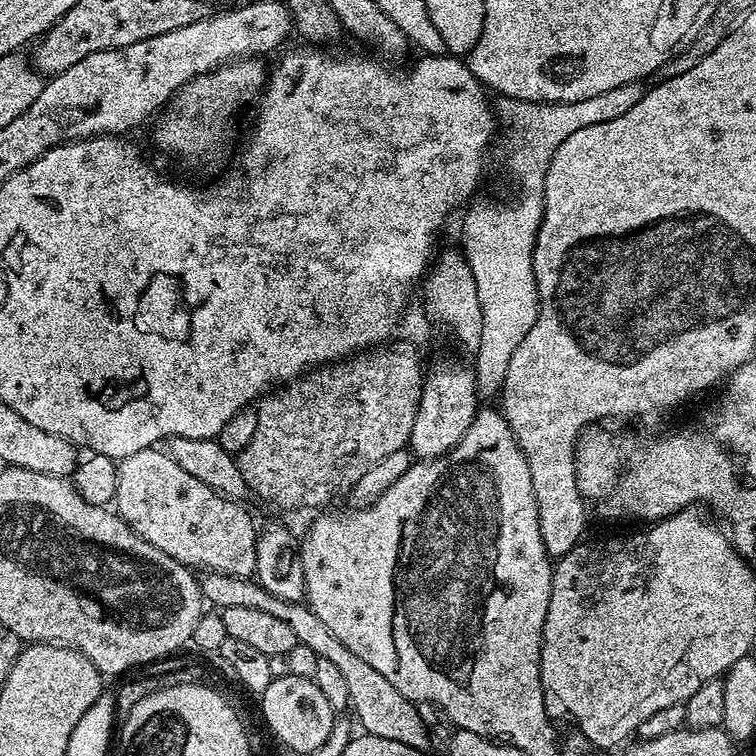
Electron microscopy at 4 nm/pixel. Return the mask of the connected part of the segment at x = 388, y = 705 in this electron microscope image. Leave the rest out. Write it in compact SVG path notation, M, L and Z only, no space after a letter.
M205 571L199 577L200 595L209 605L223 610L230 606L250 606L250 610L262 610L265 614L270 614L274 618L282 618L294 630L294 638L302 646L310 646L316 656L327 658L329 662L342 673L346 686L350 693L350 712L355 723L360 724L365 733L378 738L390 738L390 742L402 742L411 748L427 749L428 728L424 725L424 720L420 717L420 712L413 701L407 700L402 693L394 690L374 666L369 666L363 658L358 658L351 650L346 650L334 634L314 614L314 610L308 607L307 603L294 601L284 601L282 598L274 598L270 590L266 590L261 584L257 584L255 579L242 576L227 576L221 572Z

